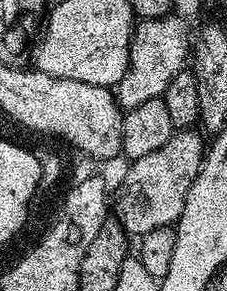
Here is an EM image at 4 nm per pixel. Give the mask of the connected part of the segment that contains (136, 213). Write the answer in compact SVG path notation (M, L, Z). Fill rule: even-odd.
M196 128L175 131L163 147L151 151L151 155L143 155L143 159L135 159L128 166L130 169L121 181L121 198L115 205L121 208L119 224L130 238L140 239L156 229L176 226L187 203L187 191L191 183L195 183L195 175L199 175L205 159L207 141L204 139Z

